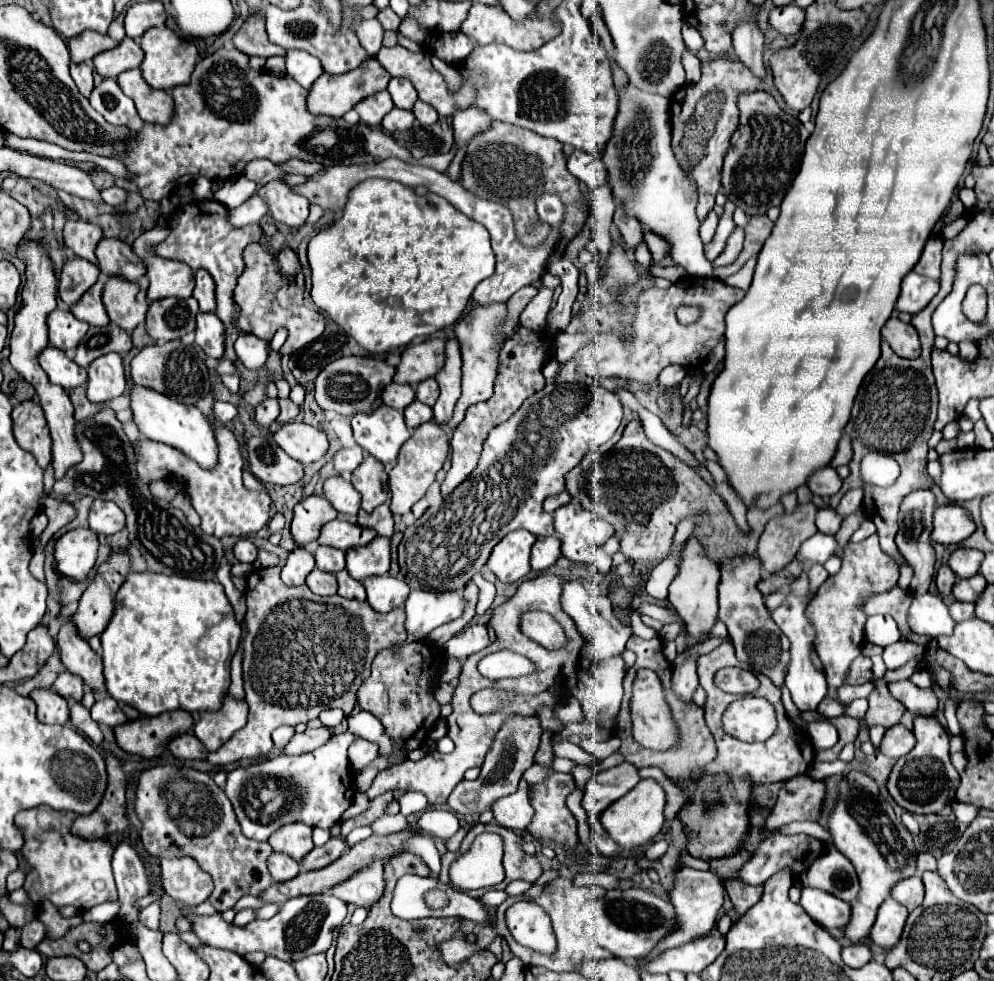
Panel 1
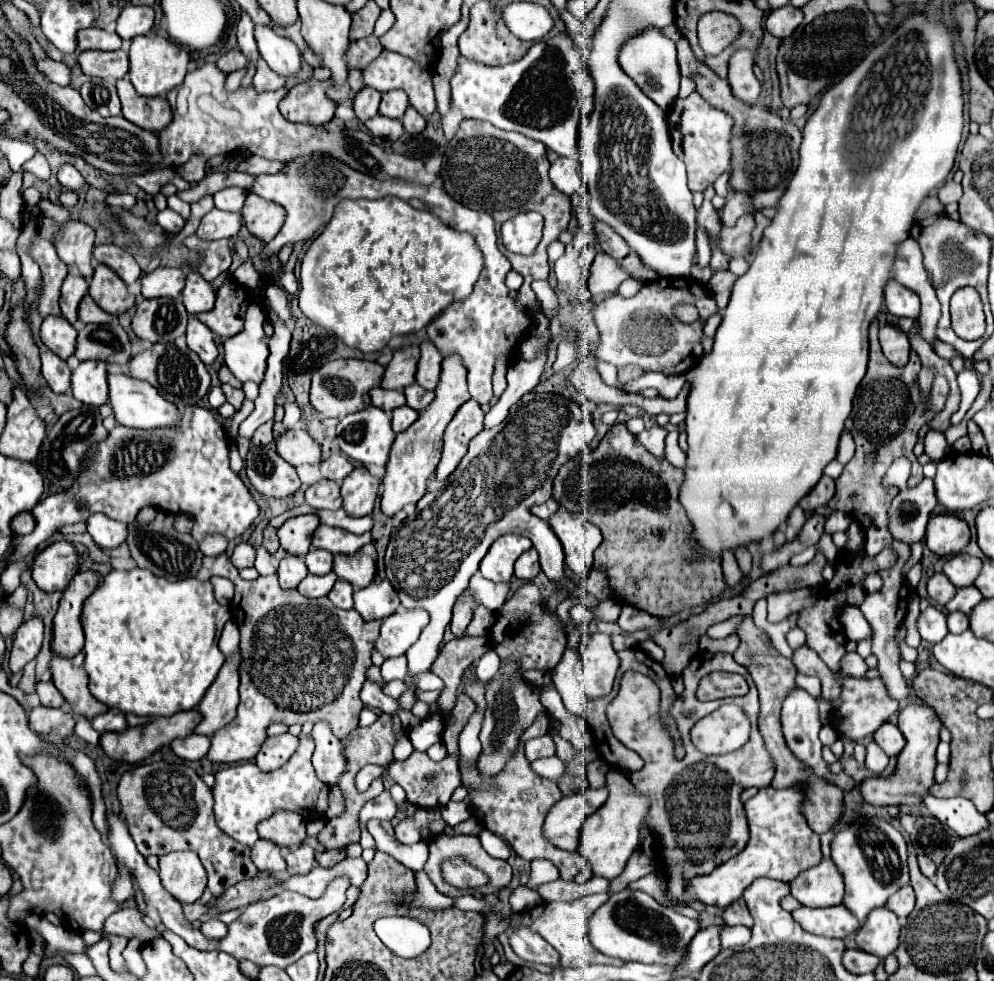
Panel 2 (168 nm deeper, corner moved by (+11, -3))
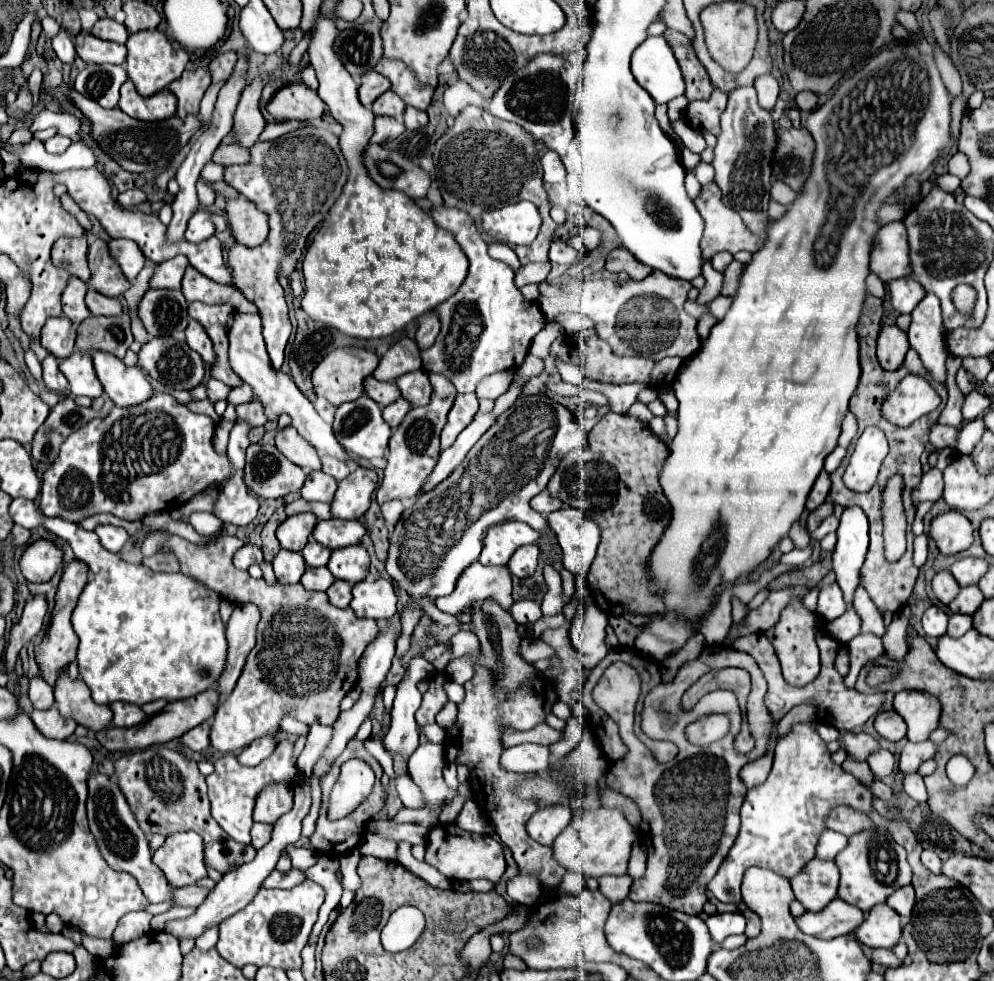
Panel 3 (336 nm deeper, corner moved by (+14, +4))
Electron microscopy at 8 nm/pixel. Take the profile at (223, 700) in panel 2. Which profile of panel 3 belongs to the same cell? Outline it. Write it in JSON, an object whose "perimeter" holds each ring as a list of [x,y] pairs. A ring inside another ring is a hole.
{"perimeter":[[[246,603],[246,605],[236,605],[228,629],[226,629],[226,639],[228,639],[228,665],[218,679],[218,689],[220,689],[220,699],[224,699],[236,685],[242,667],[246,663],[248,653],[256,645],[256,625],[260,621],[260,609],[256,605]]]}

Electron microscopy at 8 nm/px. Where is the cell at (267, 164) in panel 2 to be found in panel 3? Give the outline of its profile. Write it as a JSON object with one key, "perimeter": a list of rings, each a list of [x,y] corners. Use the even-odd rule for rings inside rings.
{"perimeter":[[[218,145],[216,153],[212,155],[212,161],[218,165],[238,165],[238,163],[248,163],[248,149],[242,145]]]}

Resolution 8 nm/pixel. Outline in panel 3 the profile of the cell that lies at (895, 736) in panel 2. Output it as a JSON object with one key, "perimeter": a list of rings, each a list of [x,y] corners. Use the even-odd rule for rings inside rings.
{"perimeter":[[[896,711],[878,713],[874,727],[882,737],[886,737],[888,741],[894,741],[894,743],[900,741],[902,737],[906,737],[906,723]]]}

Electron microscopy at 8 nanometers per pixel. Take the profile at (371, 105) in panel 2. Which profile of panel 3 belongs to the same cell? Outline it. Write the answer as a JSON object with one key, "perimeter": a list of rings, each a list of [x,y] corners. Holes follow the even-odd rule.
{"perimeter":[[[368,71],[362,75],[362,85],[360,85],[360,101],[366,109],[372,107],[372,103],[376,101],[376,97],[380,97],[382,93],[386,93],[390,89],[390,83],[384,75],[376,73],[376,71]]]}

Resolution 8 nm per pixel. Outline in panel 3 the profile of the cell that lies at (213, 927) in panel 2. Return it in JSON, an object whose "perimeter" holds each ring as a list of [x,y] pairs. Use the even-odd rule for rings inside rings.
{"perimeter":[[[212,927],[200,939],[196,939],[196,949],[210,951],[216,945],[216,941],[218,941],[218,927]]]}

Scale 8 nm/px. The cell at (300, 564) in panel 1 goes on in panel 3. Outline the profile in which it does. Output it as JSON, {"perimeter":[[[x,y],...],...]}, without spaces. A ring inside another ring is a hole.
{"perimeter":[[[280,549],[280,553],[272,561],[272,567],[280,583],[300,583],[300,577],[306,569],[302,555],[296,551],[286,551],[286,549]]]}

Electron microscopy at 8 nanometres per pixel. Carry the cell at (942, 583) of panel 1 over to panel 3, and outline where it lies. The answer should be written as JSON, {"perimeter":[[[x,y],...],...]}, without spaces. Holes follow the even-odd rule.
{"perimeter":[[[940,571],[934,575],[932,579],[932,589],[934,589],[934,595],[944,603],[948,605],[960,591],[960,585],[958,581],[952,577],[950,571]]]}

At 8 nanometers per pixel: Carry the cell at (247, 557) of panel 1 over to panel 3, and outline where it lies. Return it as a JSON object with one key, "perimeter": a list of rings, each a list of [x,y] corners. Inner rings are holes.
{"perimeter":[[[246,543],[242,549],[238,549],[236,553],[234,553],[234,567],[236,569],[242,569],[242,571],[246,571],[250,565],[254,565],[254,563],[262,563],[262,551],[260,551],[260,547],[256,547],[256,545],[250,545],[250,543]]]}

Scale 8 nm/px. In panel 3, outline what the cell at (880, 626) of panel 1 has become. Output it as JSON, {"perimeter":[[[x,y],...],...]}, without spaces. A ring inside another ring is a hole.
{"perimeter":[[[836,583],[822,587],[820,595],[818,595],[818,607],[816,613],[824,619],[824,621],[834,621],[836,617],[840,617],[846,611],[846,603],[842,599],[840,587]]]}

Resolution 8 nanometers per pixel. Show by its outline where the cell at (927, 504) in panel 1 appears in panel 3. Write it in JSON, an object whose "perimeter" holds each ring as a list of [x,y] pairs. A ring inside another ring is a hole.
{"perimeter":[[[936,467],[930,469],[928,473],[922,475],[922,481],[914,491],[914,503],[920,505],[922,501],[938,501],[942,497],[942,487],[944,487],[942,471]]]}

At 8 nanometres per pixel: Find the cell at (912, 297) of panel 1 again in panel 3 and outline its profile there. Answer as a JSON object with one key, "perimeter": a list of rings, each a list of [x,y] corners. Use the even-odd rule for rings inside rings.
{"perimeter":[[[902,277],[890,283],[890,301],[892,307],[900,314],[911,314],[924,295],[926,295],[924,287],[914,279]]]}

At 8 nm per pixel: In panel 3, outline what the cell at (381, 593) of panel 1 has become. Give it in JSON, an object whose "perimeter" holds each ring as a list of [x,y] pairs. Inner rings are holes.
{"perimeter":[[[360,581],[352,589],[350,607],[358,617],[390,619],[396,613],[396,593],[390,581]]]}

